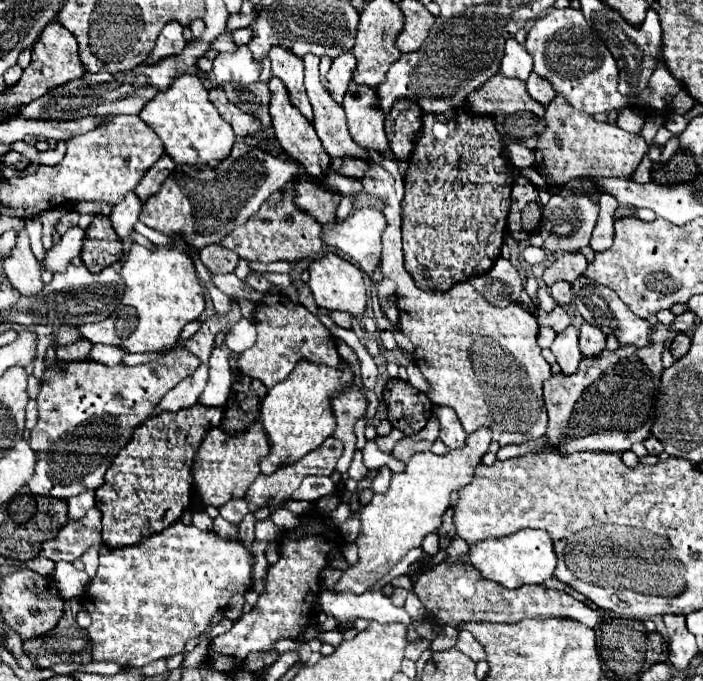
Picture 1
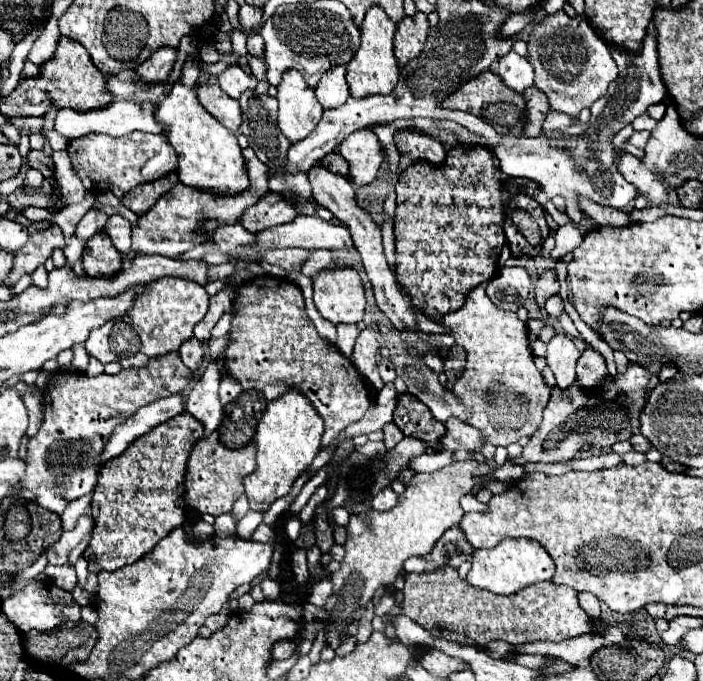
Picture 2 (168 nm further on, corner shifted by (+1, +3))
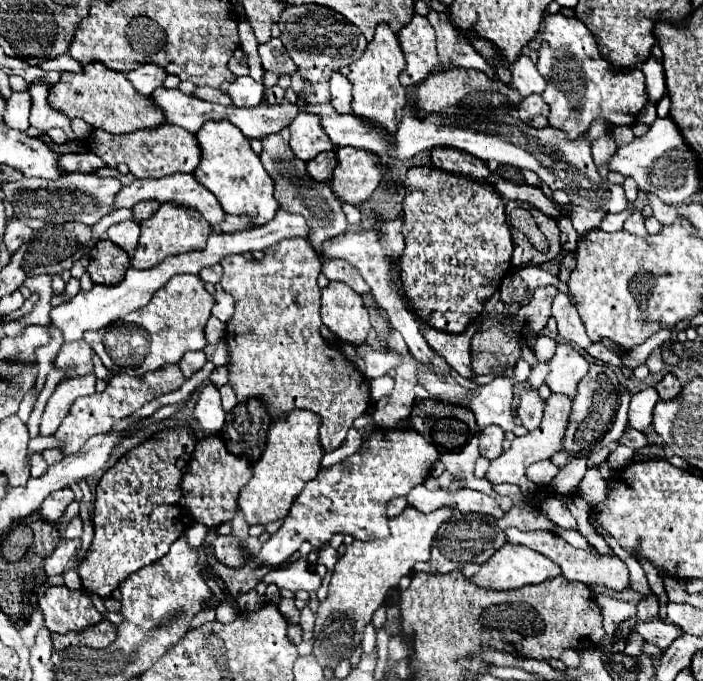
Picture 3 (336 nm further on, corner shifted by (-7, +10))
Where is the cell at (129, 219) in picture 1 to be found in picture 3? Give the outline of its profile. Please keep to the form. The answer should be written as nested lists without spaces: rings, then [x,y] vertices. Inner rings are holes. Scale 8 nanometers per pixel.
[[[132,220],[128,222],[120,222],[108,228],[108,240],[112,240],[114,244],[118,244],[122,250],[126,250],[128,256],[134,254],[136,246],[138,246],[138,238],[140,238],[140,226],[134,224]]]

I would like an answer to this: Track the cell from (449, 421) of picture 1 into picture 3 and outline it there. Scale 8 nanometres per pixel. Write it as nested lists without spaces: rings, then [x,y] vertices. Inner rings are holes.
[[[486,426],[478,432],[480,438],[480,454],[488,460],[494,460],[502,454],[502,442],[504,442],[504,432],[500,426]]]

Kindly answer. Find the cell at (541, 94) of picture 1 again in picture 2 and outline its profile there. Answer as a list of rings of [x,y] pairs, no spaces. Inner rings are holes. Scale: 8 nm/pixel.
[[[530,87],[524,91],[524,99],[528,109],[528,125],[524,125],[524,133],[528,137],[538,137],[542,133],[542,123],[548,113],[548,97],[536,87]]]

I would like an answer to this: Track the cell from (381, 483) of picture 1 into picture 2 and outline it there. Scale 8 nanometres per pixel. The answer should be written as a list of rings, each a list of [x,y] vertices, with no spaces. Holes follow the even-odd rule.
[[[384,489],[384,491],[380,491],[378,495],[374,495],[374,499],[372,499],[372,507],[374,507],[376,511],[388,511],[388,509],[392,509],[396,503],[398,503],[398,495],[396,495],[392,489]]]

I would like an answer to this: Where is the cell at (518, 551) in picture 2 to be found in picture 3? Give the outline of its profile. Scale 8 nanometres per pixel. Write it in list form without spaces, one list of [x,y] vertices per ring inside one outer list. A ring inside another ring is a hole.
[[[504,544],[500,550],[496,550],[488,562],[484,562],[470,580],[474,580],[482,588],[492,588],[492,590],[514,590],[522,588],[528,584],[544,582],[546,578],[554,578],[560,574],[560,566],[546,558],[544,554],[538,554],[536,550],[530,550],[526,546],[514,546],[514,544]]]

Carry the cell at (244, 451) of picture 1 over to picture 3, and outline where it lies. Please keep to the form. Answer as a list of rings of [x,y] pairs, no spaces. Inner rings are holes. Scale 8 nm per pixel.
[[[204,436],[198,440],[192,454],[188,472],[182,478],[182,496],[184,508],[194,516],[196,522],[210,526],[220,526],[226,520],[232,520],[238,508],[238,496],[242,486],[252,478],[252,464],[246,456],[236,456],[226,450],[224,442],[218,436]]]

